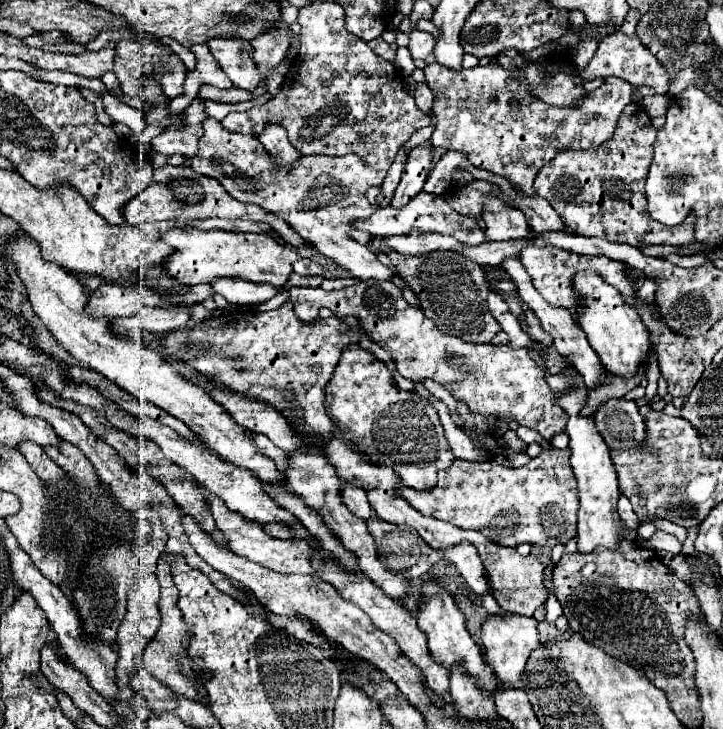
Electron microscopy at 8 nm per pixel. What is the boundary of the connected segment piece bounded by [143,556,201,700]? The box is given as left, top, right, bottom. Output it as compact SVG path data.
M161 556L159 564L157 564L157 578L159 578L159 584L161 584L161 602L159 602L159 610L161 610L161 626L155 634L155 638L149 642L147 650L145 650L145 656L143 656L143 666L153 672L153 676L167 684L173 692L177 694L183 694L191 700L201 700L197 698L197 692L193 690L193 684L189 684L189 680L185 678L185 674L179 672L179 666L175 664L175 658L177 656L187 656L187 644L189 644L189 630L185 630L185 624L181 622L181 610L177 606L177 598L179 598L179 590L171 578L171 572L169 572L169 566L165 564L165 556Z

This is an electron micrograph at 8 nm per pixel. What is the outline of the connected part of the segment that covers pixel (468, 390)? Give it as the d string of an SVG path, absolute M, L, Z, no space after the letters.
M365 280L357 286L341 290L323 290L309 286L291 286L285 290L293 302L295 316L301 322L313 322L319 318L319 310L327 308L333 316L355 316L363 324L363 330L385 348L399 374L409 380L433 378L447 386L447 390L467 402L471 412L483 416L513 416L521 426L537 430L545 440L565 430L565 412L555 404L557 394L545 382L545 368L537 366L529 358L527 348L511 350L509 346L493 344L469 344L455 336L441 332L419 308L411 308L401 290L393 282Z

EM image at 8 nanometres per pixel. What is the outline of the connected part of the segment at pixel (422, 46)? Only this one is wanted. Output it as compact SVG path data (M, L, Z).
M413 30L410 35L408 50L413 59L425 60L435 47L435 36L421 30Z

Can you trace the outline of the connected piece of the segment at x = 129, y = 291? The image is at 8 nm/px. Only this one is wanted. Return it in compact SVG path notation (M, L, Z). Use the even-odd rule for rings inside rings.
M101 284L97 290L89 294L85 314L91 318L117 318L117 316L133 316L143 306L161 306L167 308L177 298L157 298L153 290L145 290L145 286L125 288L117 284Z

